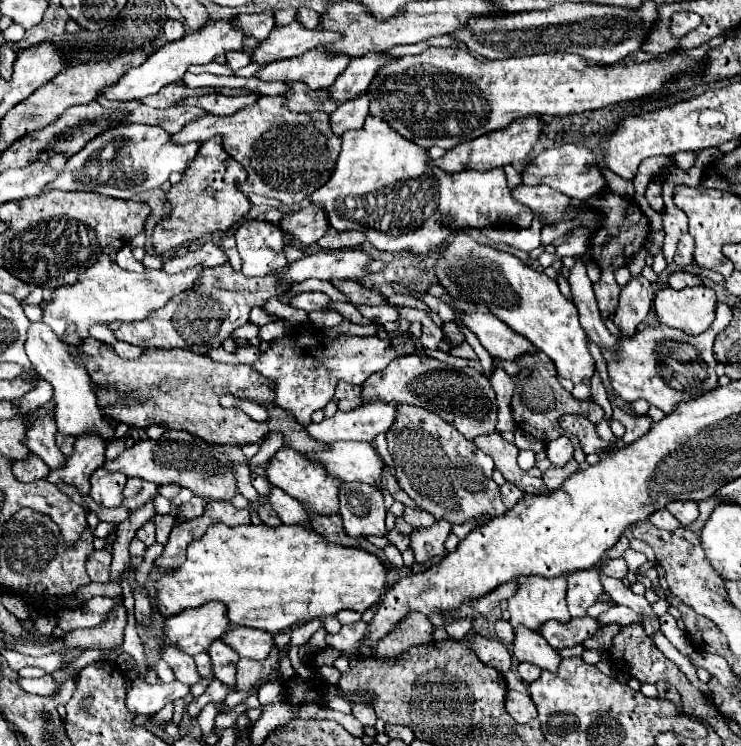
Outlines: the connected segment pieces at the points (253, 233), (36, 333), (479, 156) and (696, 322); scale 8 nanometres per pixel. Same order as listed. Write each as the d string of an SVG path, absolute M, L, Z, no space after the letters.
M248 219L236 229L236 249L242 257L242 273L246 277L264 277L278 267L286 265L286 257L282 253L282 229L276 223L270 221L258 221L258 219Z
M32 323L28 329L28 339L26 339L26 353L30 357L32 367L38 371L42 379L46 379L54 387L54 401L56 401L56 425L62 435L82 435L82 431L98 431L104 439L112 441L114 439L114 429L102 419L100 407L96 393L90 387L90 377L84 367L74 367L72 355L68 353L68 347L60 341L46 323Z
M528 115L528 117L522 117L522 119L516 119L510 127L506 129L500 129L500 131L490 131L474 141L466 141L466 143L460 143L458 147L450 149L444 157L440 159L434 159L434 167L440 167L442 171L446 173L458 173L458 171L464 171L464 169L474 169L474 171L488 171L488 169L494 169L494 167L502 167L502 165L514 165L518 161L524 161L528 157L528 153L532 151L534 143L538 141L538 137L542 135L542 127L544 127L544 121L542 117L538 115Z
M704 285L680 291L660 289L654 299L654 311L660 323L682 329L688 335L700 335L714 321L716 293Z

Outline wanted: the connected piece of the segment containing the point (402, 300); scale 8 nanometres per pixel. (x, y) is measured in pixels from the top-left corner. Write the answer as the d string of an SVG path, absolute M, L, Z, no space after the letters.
M393 295L390 297L387 297L388 301L393 303L395 306L399 307L410 307L413 309L419 309L419 310L424 310L424 311L430 311L428 306L424 304L422 301L415 299L411 295Z

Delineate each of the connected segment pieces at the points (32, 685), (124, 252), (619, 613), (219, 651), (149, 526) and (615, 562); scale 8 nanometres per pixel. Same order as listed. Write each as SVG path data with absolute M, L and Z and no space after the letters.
M44 675L40 679L18 679L18 685L28 691L28 693L36 693L36 695L48 695L50 691L54 691L54 679L52 675Z
M126 245L126 247L122 247L122 249L118 251L116 261L118 261L124 269L128 269L128 271L142 271L142 269L144 269L144 265L142 265L142 263L138 263L138 261L134 259L134 255L130 253L130 247L128 247L128 245Z
M616 605L612 609L608 609L604 615L598 617L600 623L604 625L610 625L610 623L616 623L616 625L630 625L630 623L642 623L642 615L638 615L636 611L630 611L628 607L624 605Z
M216 639L210 649L208 649L210 661L212 661L212 671L214 677L220 679L226 685L236 685L236 663L238 663L238 653L232 651L226 643L220 643L220 639Z
M146 521L138 531L136 531L136 537L146 545L150 547L154 543L154 521Z
M622 557L620 559L608 559L604 563L604 573L610 575L610 577L616 577L616 579L626 579L628 565L626 565L626 561Z

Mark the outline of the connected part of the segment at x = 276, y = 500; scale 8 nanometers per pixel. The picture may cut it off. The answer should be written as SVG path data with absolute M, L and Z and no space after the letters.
M272 487L268 493L268 503L282 523L308 523L308 513L304 511L304 507L282 489Z

